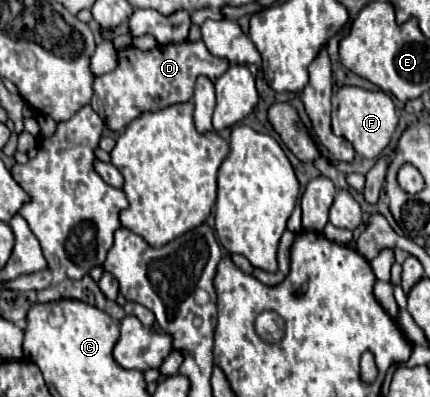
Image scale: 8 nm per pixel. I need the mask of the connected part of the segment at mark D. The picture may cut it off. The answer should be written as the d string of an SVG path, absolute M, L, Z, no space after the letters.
M203 41L157 45L151 51L141 51L129 45L119 51L117 67L95 79L91 107L105 121L107 129L123 133L141 113L153 113L177 103L187 103L193 97L197 77L209 77L215 81L227 67L229 61L211 55Z

